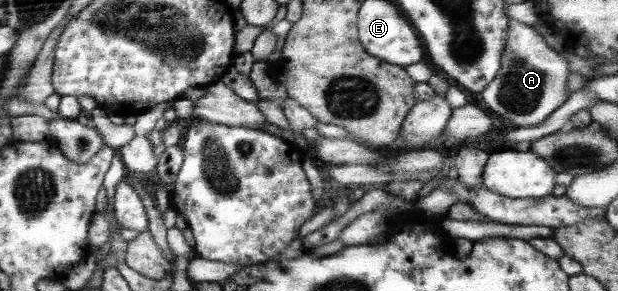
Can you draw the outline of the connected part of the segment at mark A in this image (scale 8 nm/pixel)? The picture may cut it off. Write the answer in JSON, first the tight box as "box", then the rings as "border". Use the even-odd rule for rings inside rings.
{"box":[480,19,569,128],"border":[[[511,19],[507,30],[506,47],[502,51],[501,69],[497,77],[481,92],[480,103],[488,112],[509,120],[516,128],[532,127],[544,122],[562,106],[567,97],[567,75],[569,75],[567,61],[556,50],[549,49],[543,37],[537,35],[531,26]]]}

